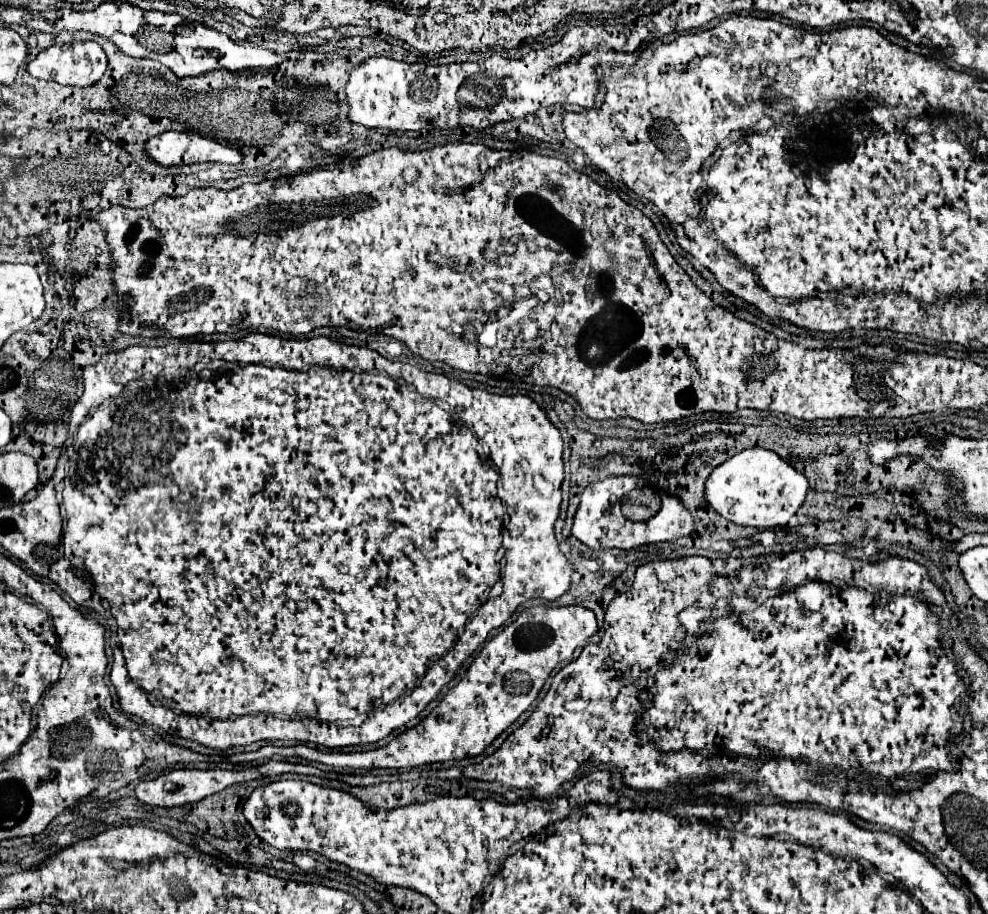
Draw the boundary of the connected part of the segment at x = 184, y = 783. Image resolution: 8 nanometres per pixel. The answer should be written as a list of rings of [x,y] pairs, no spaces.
[[[171,770],[155,780],[147,780],[147,782],[139,782],[139,786],[135,788],[135,798],[141,804],[149,804],[149,806],[163,806],[163,808],[173,808],[173,806],[183,806],[189,802],[199,802],[205,798],[205,790],[207,796],[225,790],[231,784],[243,782],[245,774],[243,772],[231,772],[231,770]]]

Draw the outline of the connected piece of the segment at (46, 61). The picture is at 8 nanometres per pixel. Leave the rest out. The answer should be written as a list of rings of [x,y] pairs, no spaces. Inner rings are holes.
[[[93,40],[75,42],[69,48],[51,46],[27,64],[27,72],[39,80],[53,80],[63,86],[79,86],[79,88],[85,88],[85,86],[99,82],[101,76],[105,74],[105,70],[107,70],[107,56],[105,56],[103,48]]]

